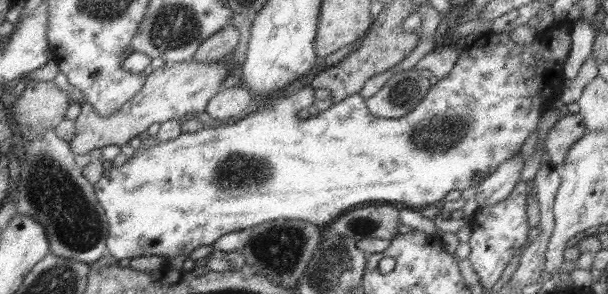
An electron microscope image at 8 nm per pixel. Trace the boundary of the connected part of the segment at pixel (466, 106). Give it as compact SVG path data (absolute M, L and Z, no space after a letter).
M567 19L555 23L556 25L552 24L552 29L550 29L550 35L548 35L548 39L542 39L540 35L537 35L534 37L532 42L528 43L527 45L520 45L514 41L512 41L511 32L502 32L502 33L494 33L492 31L490 32L484 32L481 35L478 35L478 37L473 41L468 44L468 46L464 46L462 49L462 53L458 55L458 59L456 59L456 63L454 63L453 69L444 77L443 79L438 79L437 83L435 85L432 85L429 89L424 98L422 98L422 101L418 102L418 105L410 113L406 113L406 115L403 115L402 117L396 117L394 119L386 119L383 117L376 117L375 115L372 115L365 104L364 98L360 96L359 93L356 93L354 95L345 97L342 101L340 102L334 102L328 109L319 111L315 116L309 116L306 119L300 119L297 117L298 111L300 109L307 109L307 107L310 107L312 103L314 103L314 89L311 89L310 87L306 86L303 89L300 89L299 91L296 91L296 93L291 94L287 97L282 96L282 97L277 97L276 99L270 101L268 100L268 104L265 104L262 107L258 107L256 111L250 112L248 115L238 119L237 121L233 122L231 125L226 124L226 125L220 125L216 127L209 127L209 126L204 126L200 128L199 130L194 131L193 133L181 133L178 135L178 137L168 140L168 141L163 141L163 142L158 142L152 146L149 146L148 148L136 148L134 149L133 154L126 159L126 162L120 166L112 166L109 171L103 170L101 177L98 179L98 181L93 185L94 188L94 193L96 196L96 199L98 200L98 203L100 204L100 207L104 210L104 213L106 214L107 218L107 229L108 229L108 236L106 236L106 253L114 259L132 259L133 257L140 257L142 255L158 255L162 256L166 259L171 259L173 257L176 257L176 255L185 255L187 256L189 252L191 252L193 249L196 249L196 247L200 245L211 245L211 243L214 243L218 237L221 235L224 235L224 233L230 233L231 231L238 231L238 230L248 230L252 228L253 226L259 225L260 223L264 223L266 221L271 221L271 220L279 220L282 218L285 219L298 219L310 224L315 224L316 226L322 226L325 225L328 221L333 221L336 220L336 217L338 215L341 215L341 213L344 213L344 211L348 211L348 209L352 209L352 207L356 207L356 205L360 205L360 203L374 203L374 201L380 201L380 203L388 203L389 205L395 205L395 206L403 206L403 207L408 207L411 209L416 209L418 207L422 206L427 206L430 204L433 205L439 205L442 202L442 199L448 191L452 191L452 189L458 189L458 191L462 191L466 189L467 187L470 187L472 185L476 185L476 183L481 182L485 177L488 177L500 163L503 161L506 161L506 159L510 159L512 155L516 155L516 151L522 147L522 144L524 143L524 140L534 131L534 127L537 127L538 121L541 117L541 115L545 112L546 109L551 108L553 106L553 99L554 97L558 96L562 90L560 87L560 83L562 83L562 79L564 78L562 76L563 72L563 65L564 61L566 61L566 57L568 57L568 53L570 53L571 49L571 31L570 31L570 24L572 22L568 21Z

